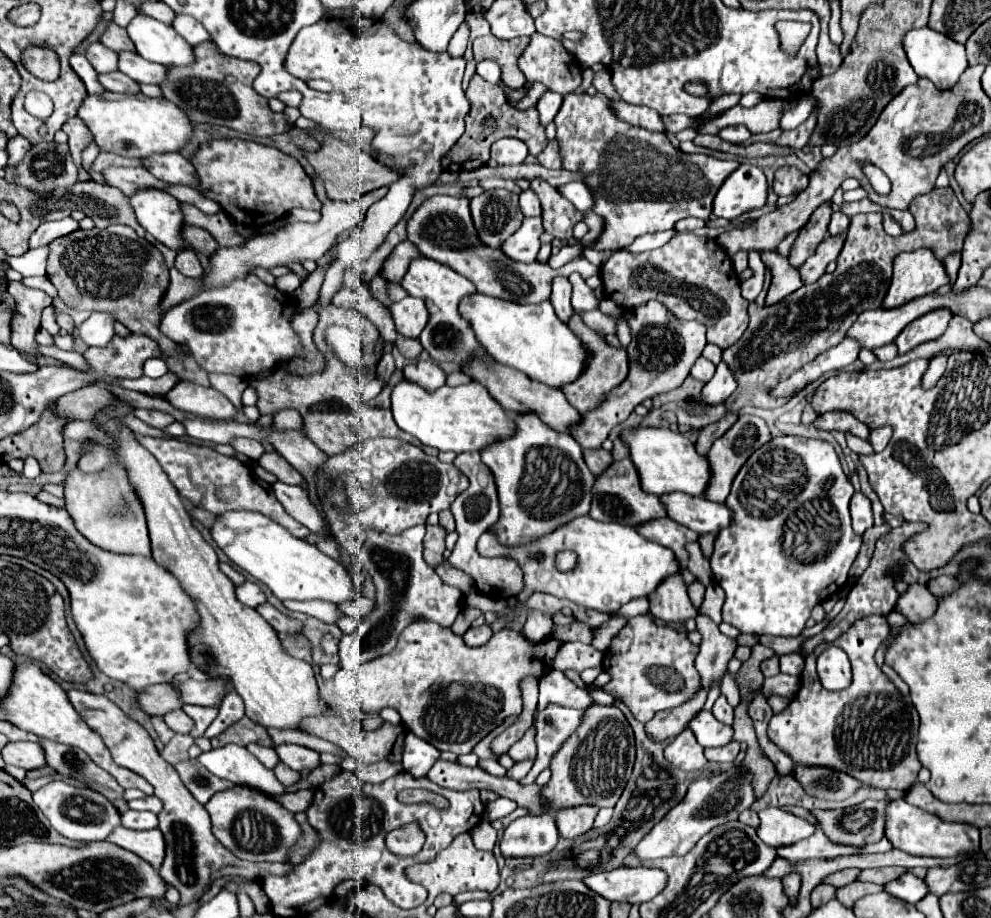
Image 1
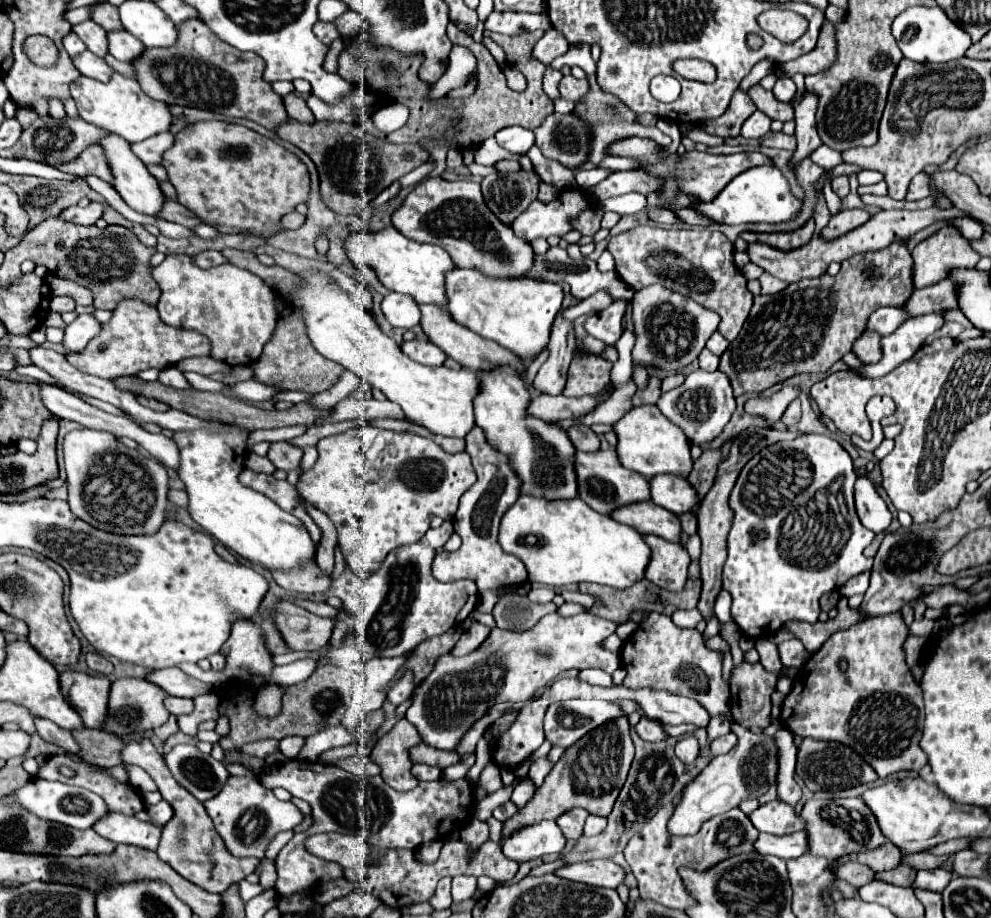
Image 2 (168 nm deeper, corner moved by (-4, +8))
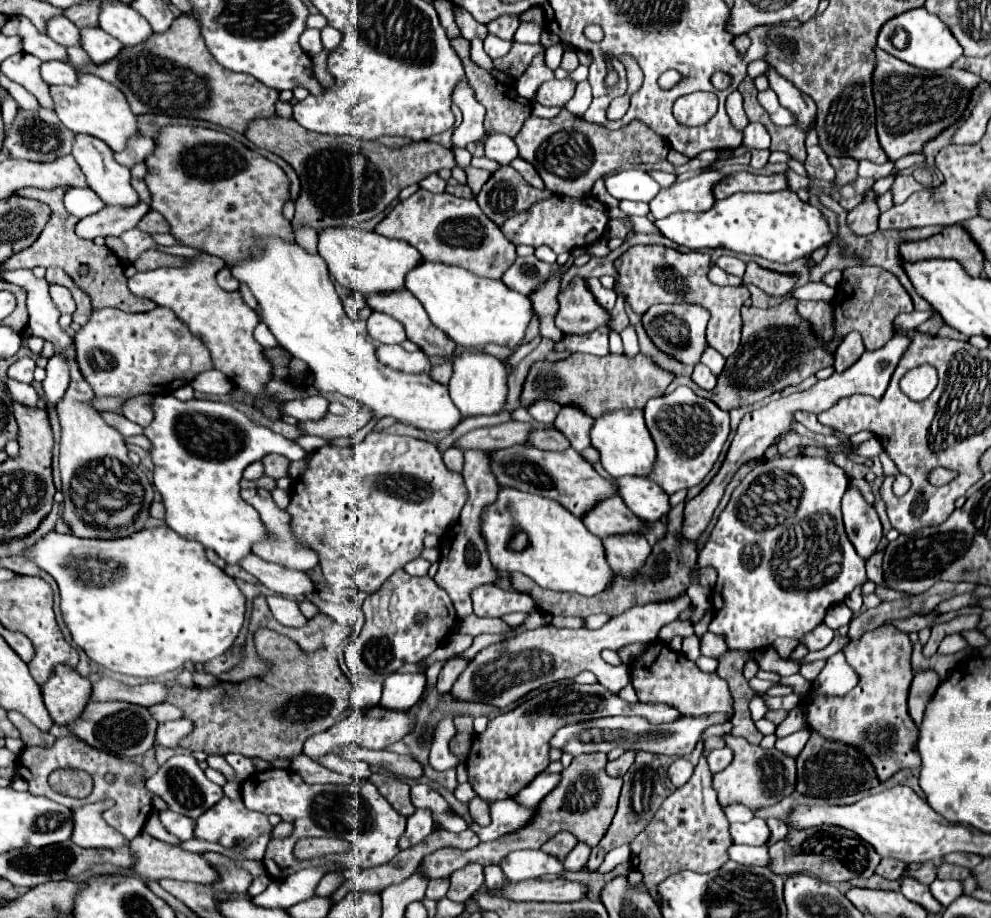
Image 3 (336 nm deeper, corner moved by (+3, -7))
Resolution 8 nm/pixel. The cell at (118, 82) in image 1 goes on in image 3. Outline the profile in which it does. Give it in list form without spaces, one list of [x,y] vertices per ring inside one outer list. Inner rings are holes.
[[[44,62],[40,66],[40,74],[46,84],[66,84],[66,86],[78,84],[78,70],[74,70],[66,62]]]

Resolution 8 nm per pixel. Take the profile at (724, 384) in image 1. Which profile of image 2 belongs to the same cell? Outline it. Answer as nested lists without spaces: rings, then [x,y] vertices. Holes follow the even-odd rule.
[[[695,369],[693,373],[687,375],[683,385],[663,393],[657,401],[657,407],[671,423],[675,423],[675,425],[679,425],[679,429],[683,429],[683,433],[691,445],[705,445],[705,443],[713,441],[729,423],[729,419],[735,411],[735,397],[733,397],[729,379],[721,371],[709,373],[703,369]]]

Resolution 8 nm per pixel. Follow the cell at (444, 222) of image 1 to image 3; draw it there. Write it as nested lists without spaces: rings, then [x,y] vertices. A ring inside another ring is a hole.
[[[420,188],[408,200],[398,202],[392,208],[392,212],[376,226],[376,234],[408,242],[430,262],[460,266],[476,276],[492,280],[500,280],[518,258],[516,246],[496,224],[492,224],[492,220],[488,220],[488,216],[484,216],[484,212],[480,212],[474,198],[466,200],[446,192],[434,194]]]

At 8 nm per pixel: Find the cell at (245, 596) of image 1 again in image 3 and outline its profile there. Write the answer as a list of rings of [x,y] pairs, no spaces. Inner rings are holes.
[[[146,528],[136,536],[120,540],[76,538],[72,534],[48,532],[22,552],[24,558],[46,570],[60,588],[60,608],[74,642],[100,666],[140,678],[156,678],[178,670],[184,662],[208,662],[222,656],[236,640],[246,612],[246,598],[224,570],[206,558],[200,542],[184,540],[170,528]]]

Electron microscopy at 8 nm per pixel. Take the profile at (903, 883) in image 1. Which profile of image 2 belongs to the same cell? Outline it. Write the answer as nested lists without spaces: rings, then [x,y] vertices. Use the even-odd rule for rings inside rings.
[[[929,869],[929,871],[919,871],[917,879],[913,883],[913,887],[921,887],[921,889],[931,889],[931,891],[943,891],[945,885],[953,879],[951,871],[945,869]]]

